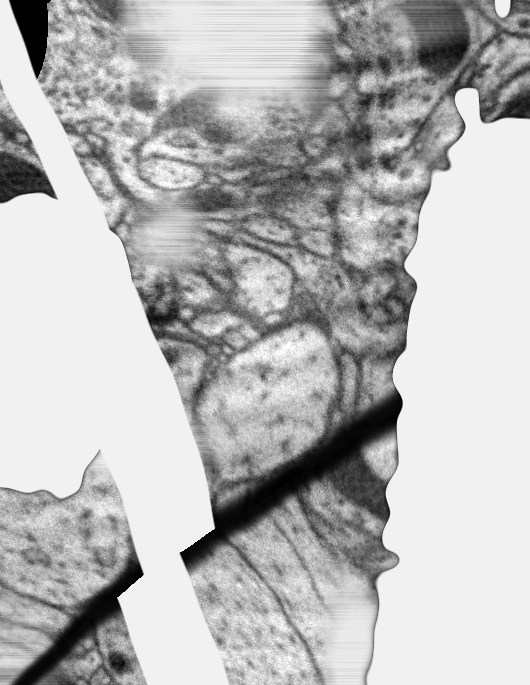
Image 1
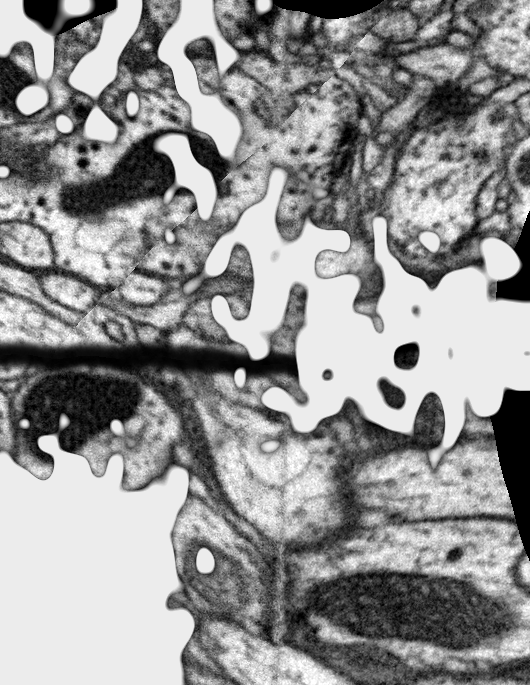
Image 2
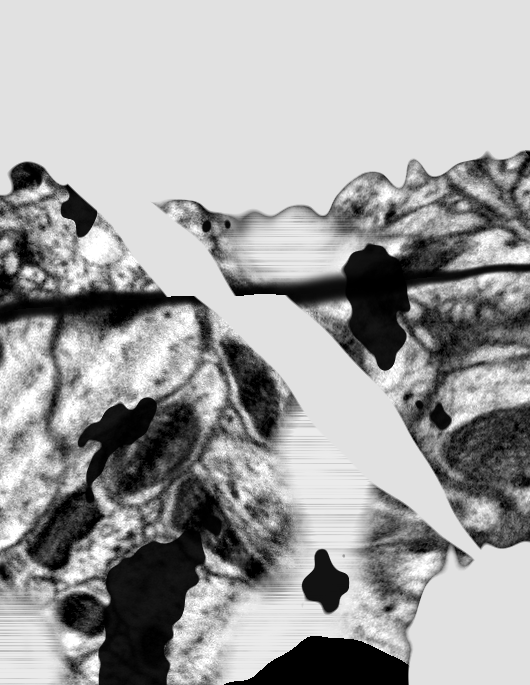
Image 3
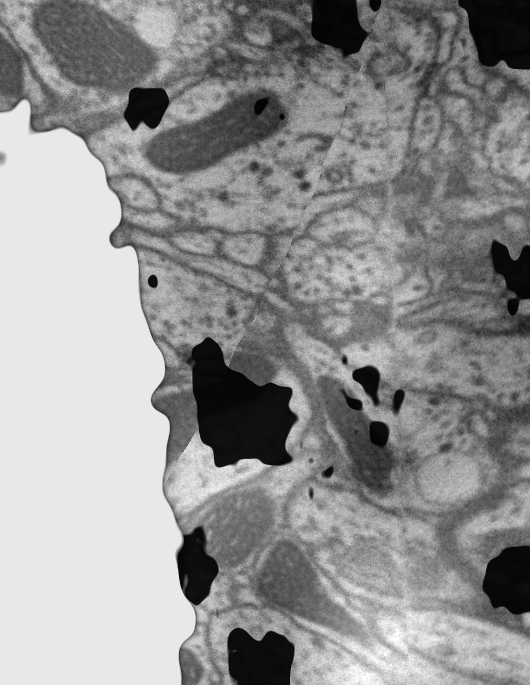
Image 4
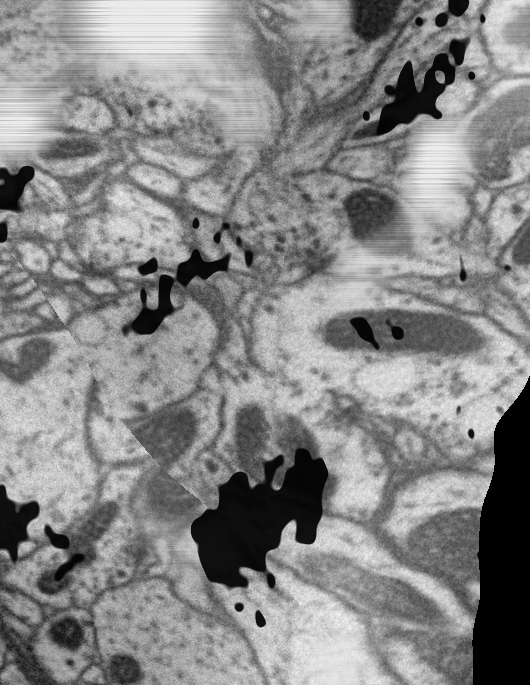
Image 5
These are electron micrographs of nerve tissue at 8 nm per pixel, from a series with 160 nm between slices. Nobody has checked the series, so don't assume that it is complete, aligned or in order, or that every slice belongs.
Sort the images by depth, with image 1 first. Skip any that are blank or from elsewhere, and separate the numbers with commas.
1, 5, 3, 4, 2

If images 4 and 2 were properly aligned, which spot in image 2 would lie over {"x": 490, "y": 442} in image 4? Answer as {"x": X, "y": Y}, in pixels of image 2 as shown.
{"x": 374, "y": 487}

